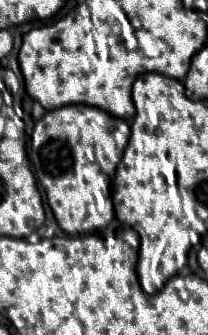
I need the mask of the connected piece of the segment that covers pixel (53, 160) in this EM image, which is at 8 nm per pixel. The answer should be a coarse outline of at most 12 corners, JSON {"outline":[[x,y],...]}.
{"outline":[[90,105],[48,111],[30,163],[58,225],[115,217],[130,125]]}

